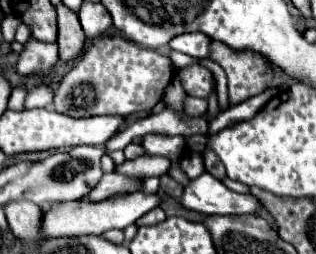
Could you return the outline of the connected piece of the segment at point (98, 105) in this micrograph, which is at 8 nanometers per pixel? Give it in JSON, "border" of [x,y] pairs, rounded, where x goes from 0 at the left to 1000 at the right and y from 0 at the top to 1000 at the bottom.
{"border":[[[316,146],[291,161],[234,256],[234,272],[196,311],[165,429],[228,461],[291,453],[405,453],[475,437],[519,374],[532,311],[544,311],[551,256],[538,224],[437,185],[392,146]]]}

